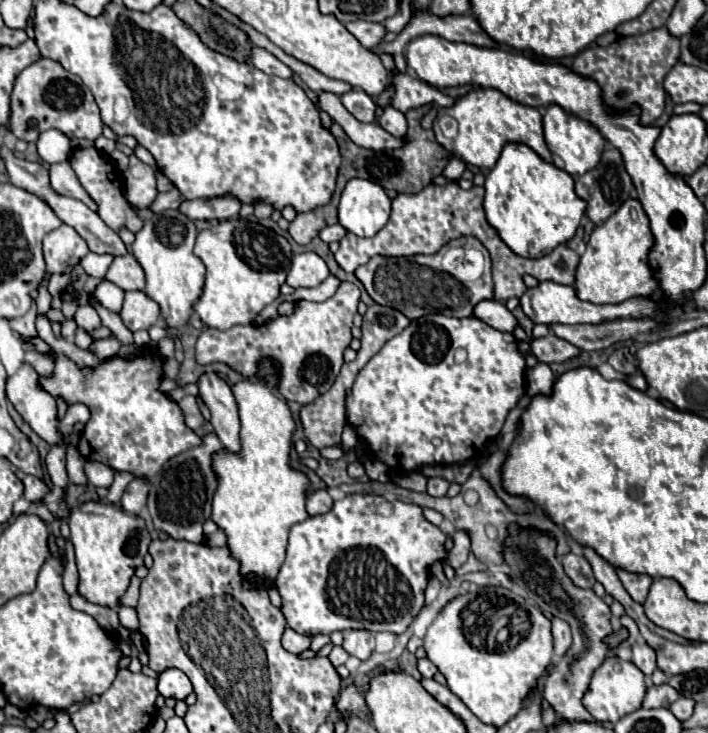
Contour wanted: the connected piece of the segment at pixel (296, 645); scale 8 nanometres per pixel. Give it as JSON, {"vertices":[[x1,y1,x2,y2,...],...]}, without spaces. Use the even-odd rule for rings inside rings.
{"vertices":[[287,628,287,630,283,632,281,644,283,644,283,648,285,648,287,652,299,654,299,652,303,652,303,650,309,648,311,638,309,638,309,636,303,636,303,634,299,634,299,632,295,632,293,628]]}

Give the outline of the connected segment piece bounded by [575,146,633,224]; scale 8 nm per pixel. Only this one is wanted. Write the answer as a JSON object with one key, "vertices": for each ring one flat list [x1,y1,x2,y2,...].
{"vertices":[[607,146,597,168,575,180,575,192,587,202,587,216,593,224,605,222,629,198,631,188,621,154,613,146]]}

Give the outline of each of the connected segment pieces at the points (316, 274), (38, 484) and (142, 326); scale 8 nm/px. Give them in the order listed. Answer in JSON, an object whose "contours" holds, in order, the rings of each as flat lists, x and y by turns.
{"contours":[[[303,252,293,258,291,270,287,274,287,284,293,288,313,288,319,286,329,274,331,272,321,256,315,252]],[[27,474,27,476,23,478,23,484,25,484,25,494,23,494,23,496,25,496,25,500,29,500,29,502,41,500,41,498,49,492,47,484,45,484,43,480,31,476,31,474]],[[125,292,121,320,131,332,149,330,159,320,157,302,145,298,145,292]]]}

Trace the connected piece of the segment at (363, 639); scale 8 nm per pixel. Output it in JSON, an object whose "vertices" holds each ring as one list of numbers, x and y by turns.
{"vertices":[[347,630,343,648,351,654,357,656,359,660,367,660,371,652,375,650,375,634,367,630]]}

